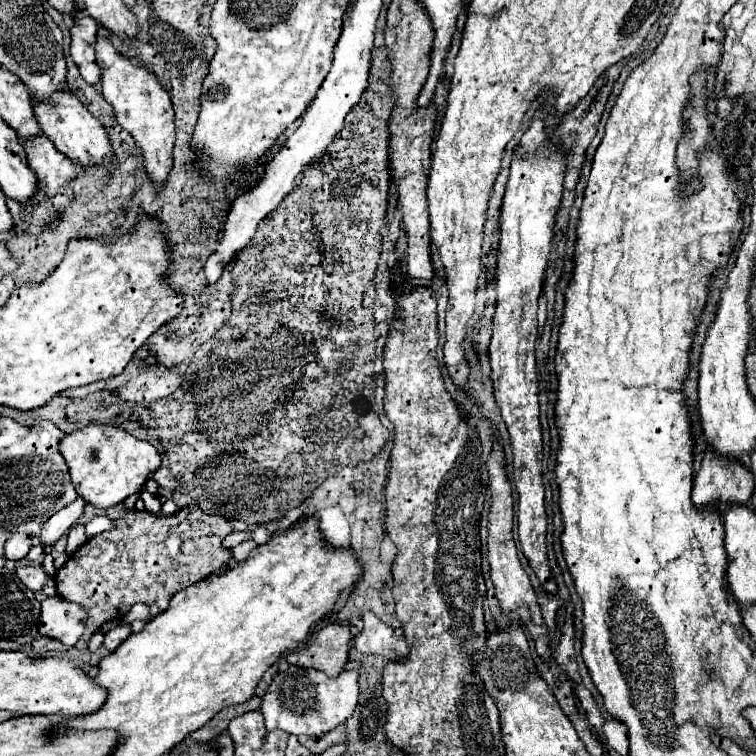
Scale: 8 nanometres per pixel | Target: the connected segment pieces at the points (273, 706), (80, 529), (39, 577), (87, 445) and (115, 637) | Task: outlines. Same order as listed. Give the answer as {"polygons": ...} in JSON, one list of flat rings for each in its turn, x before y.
{"polygons":[[[294,669,274,677,262,697,260,713,266,729,282,729,292,735,322,735,344,723,358,701,358,671,342,671,338,677,328,677,318,669]],[[76,523,70,533,68,533,68,547,66,551,68,553,74,553,82,543,86,543,86,535,84,535,84,525,82,523]],[[26,563,26,565,18,565,16,567,16,575,20,577,20,581,32,589,32,591,38,591,46,585,48,579,54,579,52,575,46,573,44,565,42,563]],[[90,423,64,435,60,441,60,453,66,459,76,493,100,509,118,505,126,497,138,493,154,469,160,467,160,455,152,443,140,441,114,425,100,423]],[[120,623,118,627,114,627,112,631,108,631,106,635,104,635,104,647,108,649,108,651,114,651,128,635,132,633,132,629,130,629,130,625,126,625,126,623]]]}

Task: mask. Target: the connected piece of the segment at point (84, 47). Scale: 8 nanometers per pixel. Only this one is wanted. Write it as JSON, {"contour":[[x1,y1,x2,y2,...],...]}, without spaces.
{"contour":[[76,9,72,15,72,29,70,29,70,55,78,65,84,81,90,85,100,81,100,67,94,61,94,35,98,31,98,23,86,15,82,9]]}

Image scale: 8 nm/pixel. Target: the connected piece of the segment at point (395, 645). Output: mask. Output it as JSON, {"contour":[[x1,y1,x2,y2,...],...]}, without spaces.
{"contour":[[364,611,364,627,354,637,354,649,368,655,380,655,386,659,402,659,408,655,410,647,404,637,398,637,390,625,380,621,374,613]]}

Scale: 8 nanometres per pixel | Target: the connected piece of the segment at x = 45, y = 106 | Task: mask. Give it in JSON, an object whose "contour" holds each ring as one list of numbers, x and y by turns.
{"contour":[[54,91,44,101,36,101,34,99,32,107,34,107,36,121,42,127,44,135,54,141,54,145,56,145,56,149,60,153,64,153,66,157,70,157,72,161,76,161,80,165,94,165,94,163,100,163,100,165,106,165,106,167,112,165,114,155,112,155,110,141,108,141,108,135,106,135,104,127,74,97,74,93,70,93,70,91]]}

